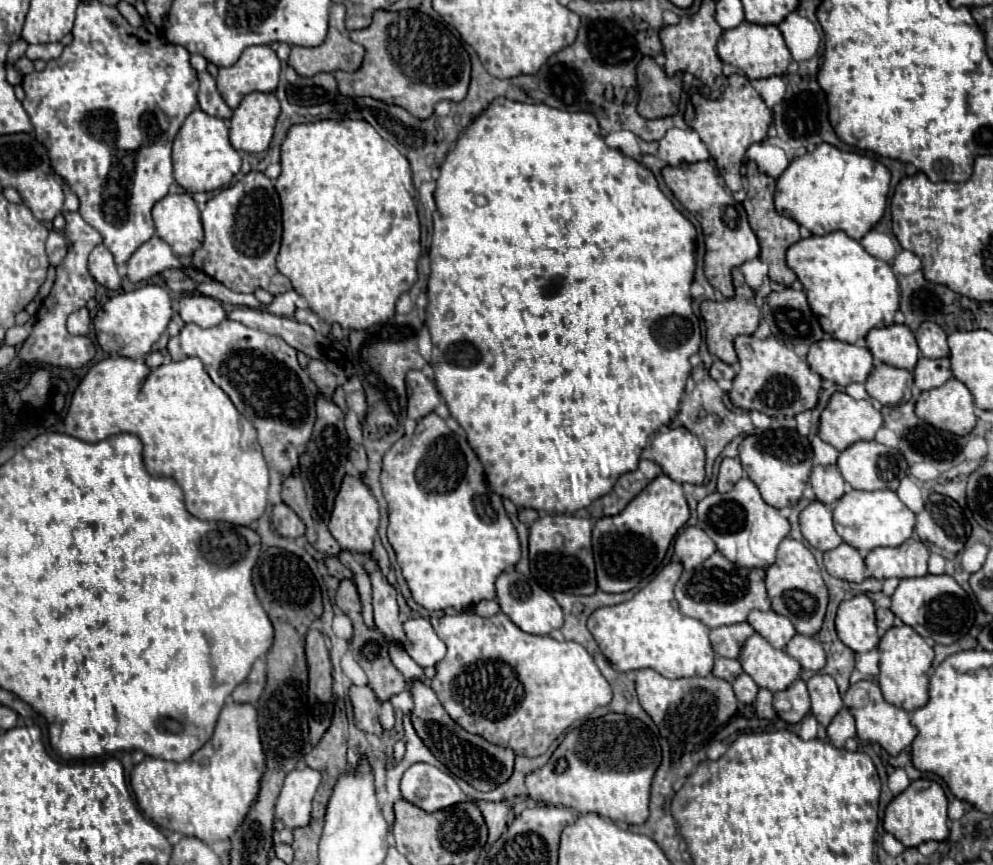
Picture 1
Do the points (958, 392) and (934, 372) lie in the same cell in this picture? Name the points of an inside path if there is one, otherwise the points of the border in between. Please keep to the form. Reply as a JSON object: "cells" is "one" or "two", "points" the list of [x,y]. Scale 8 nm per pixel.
{"cells":"two","points":[[922,392],[941,387],[953,376]]}

